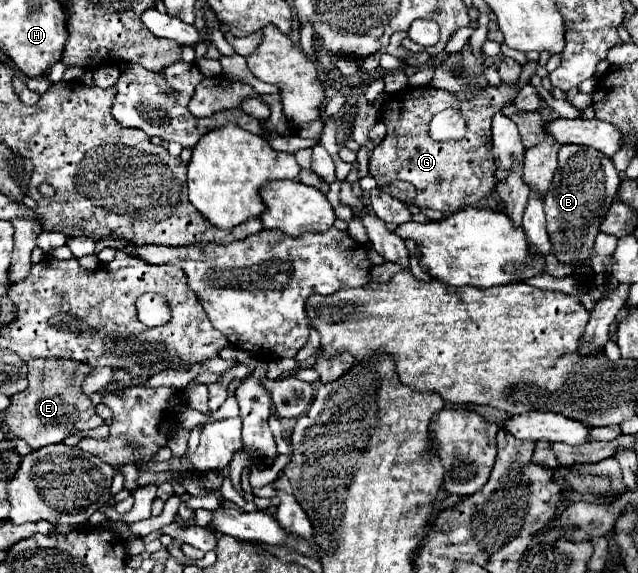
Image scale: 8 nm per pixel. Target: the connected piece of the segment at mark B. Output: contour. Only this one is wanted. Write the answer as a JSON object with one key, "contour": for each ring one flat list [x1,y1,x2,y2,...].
{"contour":[[566,144,558,152,558,170,554,172,552,184,544,196,546,230,552,240,556,258,564,264,580,264,592,254,594,238,598,234,598,220,602,212,614,202,614,194,620,186,618,170,612,160,590,146]]}

